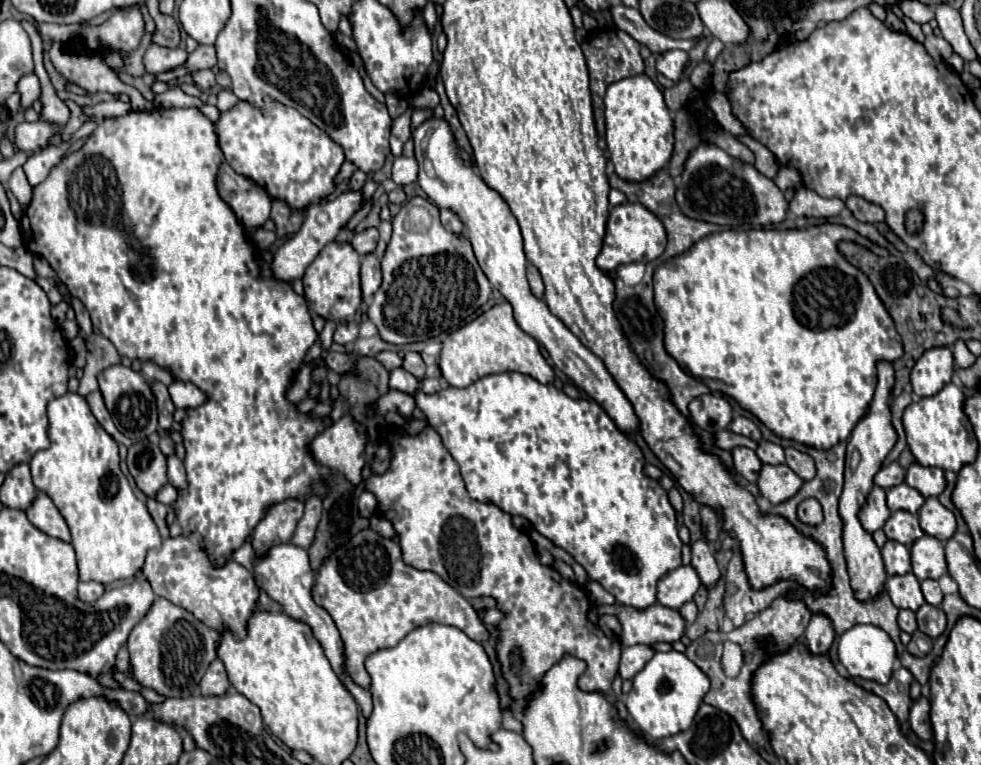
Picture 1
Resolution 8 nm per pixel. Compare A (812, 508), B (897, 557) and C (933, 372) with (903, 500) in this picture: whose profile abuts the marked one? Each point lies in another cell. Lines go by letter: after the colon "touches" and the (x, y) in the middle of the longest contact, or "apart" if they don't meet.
A: apart
B: apart
C: apart

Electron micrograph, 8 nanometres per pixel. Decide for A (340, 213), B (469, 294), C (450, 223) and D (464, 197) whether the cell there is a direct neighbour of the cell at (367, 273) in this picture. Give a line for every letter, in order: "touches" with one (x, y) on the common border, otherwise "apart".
A: apart
B: touches (380, 284)
C: apart
D: apart

